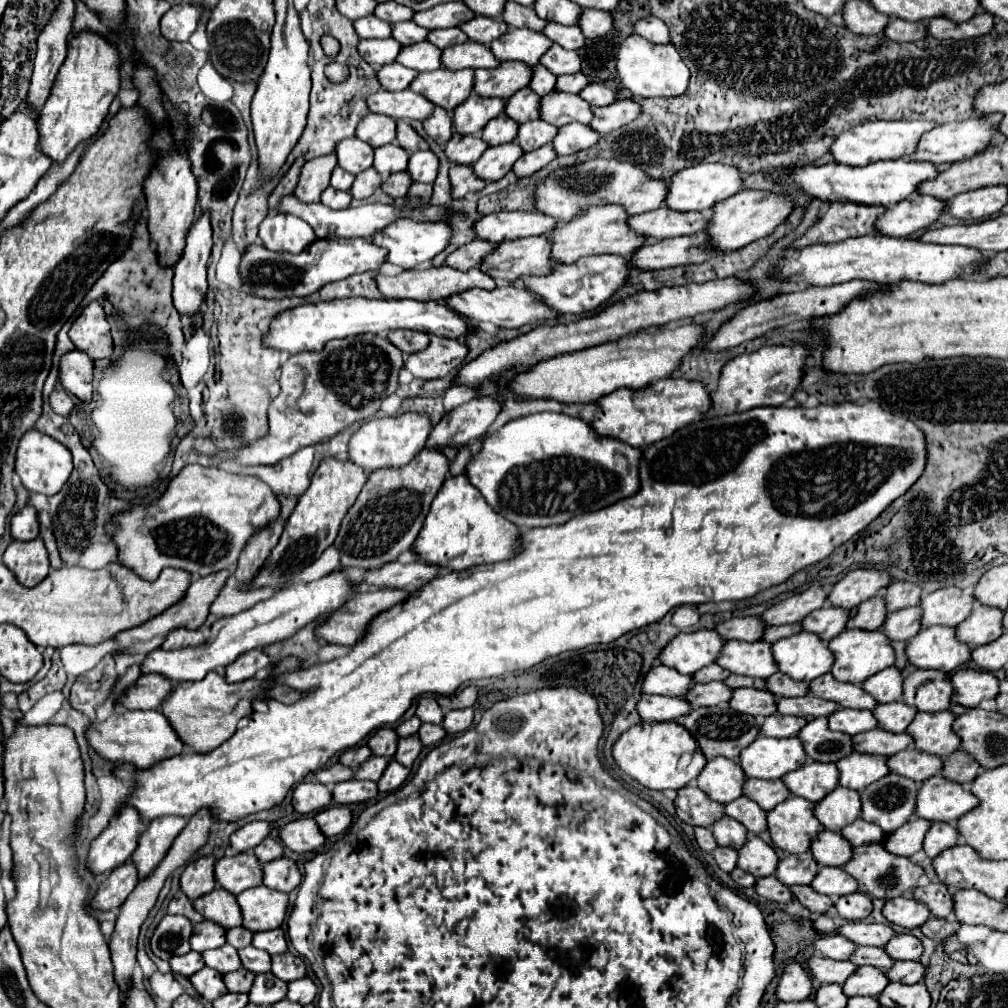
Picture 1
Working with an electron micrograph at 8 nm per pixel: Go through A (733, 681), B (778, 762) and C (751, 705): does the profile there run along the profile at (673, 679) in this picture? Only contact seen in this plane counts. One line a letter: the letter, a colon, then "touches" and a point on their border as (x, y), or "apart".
A: apart
B: apart
C: apart

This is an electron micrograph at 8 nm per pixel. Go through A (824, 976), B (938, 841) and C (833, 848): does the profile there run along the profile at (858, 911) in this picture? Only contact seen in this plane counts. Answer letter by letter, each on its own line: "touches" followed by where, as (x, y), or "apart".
A: apart
B: apart
C: apart

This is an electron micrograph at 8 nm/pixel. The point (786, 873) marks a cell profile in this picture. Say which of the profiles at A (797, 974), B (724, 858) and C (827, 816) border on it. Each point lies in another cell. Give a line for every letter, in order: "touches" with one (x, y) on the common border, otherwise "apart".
A: apart
B: apart
C: apart

